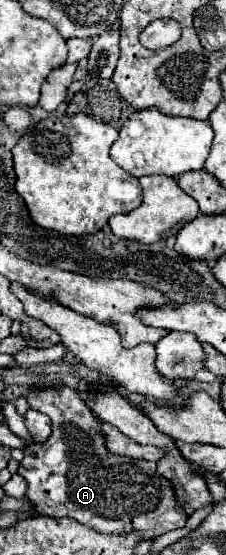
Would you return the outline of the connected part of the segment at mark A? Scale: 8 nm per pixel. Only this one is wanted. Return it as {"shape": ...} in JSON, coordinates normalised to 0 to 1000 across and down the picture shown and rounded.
{"shape":[[[310,697],[204,701],[177,708],[115,712],[115,719],[142,737],[212,748],[230,759],[230,784],[212,787],[212,795],[195,795],[186,802],[177,798],[124,802],[106,809],[106,827],[80,845],[80,852],[124,870],[115,895],[168,928],[319,932],[319,935],[407,950],[416,957],[504,960],[504,964],[540,964],[540,960],[566,960],[575,953],[611,953],[637,971],[708,968],[743,957],[805,953],[823,946],[832,932],[823,932],[814,917],[779,906],[761,874],[735,870],[735,863],[690,852],[690,834],[478,816],[460,805],[460,791],[442,787],[442,780],[416,769],[416,766],[434,766],[434,755],[381,733],[381,726],[363,726],[354,712],[327,701],[310,701]]]}

